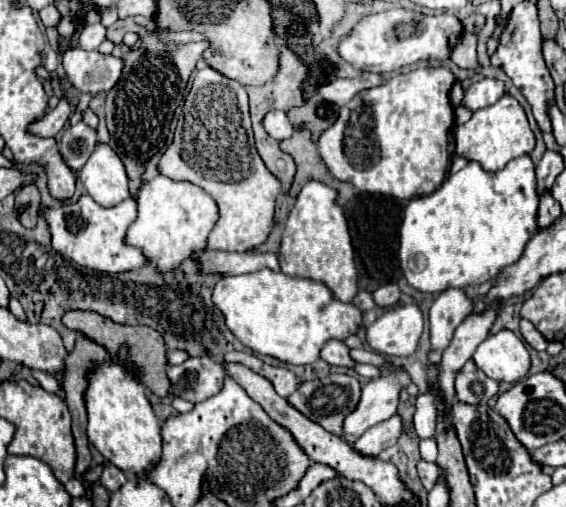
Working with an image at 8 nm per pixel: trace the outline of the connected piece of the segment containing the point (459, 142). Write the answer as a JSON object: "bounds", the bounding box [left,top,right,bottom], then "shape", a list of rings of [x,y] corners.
{"bounds":[455,94,535,172],"shape":[[[505,94],[497,104],[473,112],[469,122],[459,124],[455,128],[455,152],[459,156],[467,156],[469,160],[477,160],[489,172],[503,170],[507,162],[523,154],[529,154],[533,148],[535,134],[529,128],[527,114],[523,106],[509,94]]]}

